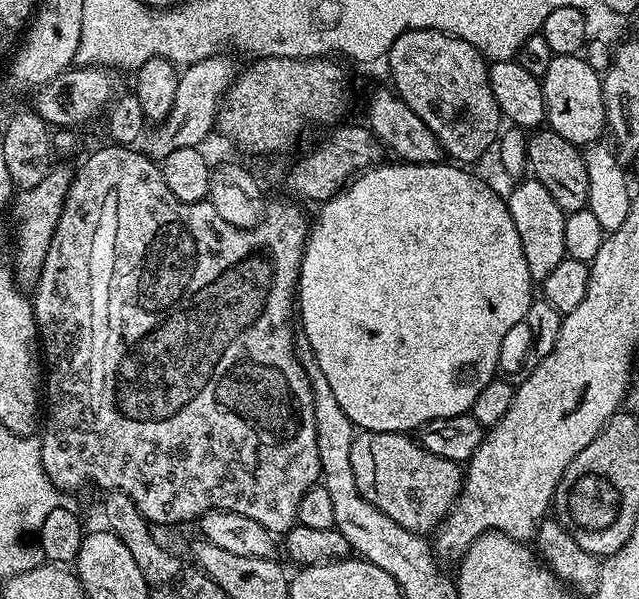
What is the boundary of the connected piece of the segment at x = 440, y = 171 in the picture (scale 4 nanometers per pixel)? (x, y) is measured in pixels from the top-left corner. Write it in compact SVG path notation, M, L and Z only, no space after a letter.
M402 161L380 162L374 167L367 168L366 171L359 172L343 190L338 191L332 199L322 200L319 216L314 216L307 233L307 244L303 250L303 260L299 266L299 281L297 284L297 319L303 322L301 334L307 338L309 345L313 345L313 353L317 365L321 365L321 373L325 373L325 378L329 380L329 385L333 389L333 397L337 397L337 402L341 404L341 409L345 409L345 417L354 423L359 431L398 431L400 433L411 433L423 427L429 421L437 417L453 417L454 415L466 415L470 412L473 401L477 401L477 393L489 385L489 381L496 378L499 367L499 354L503 351L503 342L507 339L507 334L515 326L522 324L527 318L527 310L533 301L531 286L533 280L529 273L529 265L525 265L525 253L521 249L521 237L517 237L517 225L513 225L513 217L507 208L507 200L489 189L470 170L459 165L452 165L447 161L437 163L404 163Z

